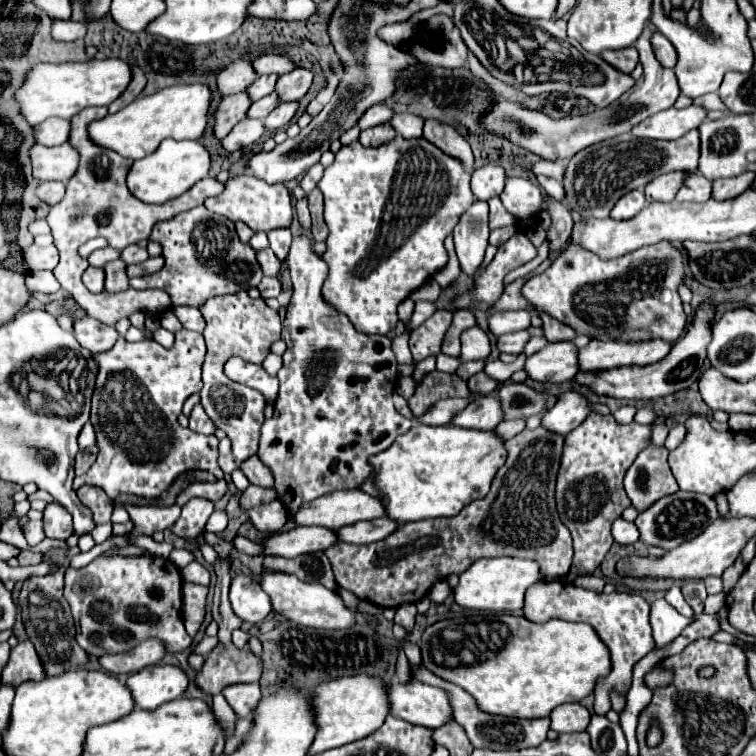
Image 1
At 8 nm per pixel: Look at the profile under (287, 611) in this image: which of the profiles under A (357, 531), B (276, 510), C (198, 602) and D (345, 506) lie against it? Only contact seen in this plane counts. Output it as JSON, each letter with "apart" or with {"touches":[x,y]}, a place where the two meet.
{"A":"apart","B":"apart","C":"apart","D":"apart"}

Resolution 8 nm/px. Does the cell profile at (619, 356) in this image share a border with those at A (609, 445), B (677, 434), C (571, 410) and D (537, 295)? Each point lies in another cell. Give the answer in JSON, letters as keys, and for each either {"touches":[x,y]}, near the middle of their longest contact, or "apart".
{"A":"apart","B":"apart","C":"apart","D":{"touches":[632,341]}}

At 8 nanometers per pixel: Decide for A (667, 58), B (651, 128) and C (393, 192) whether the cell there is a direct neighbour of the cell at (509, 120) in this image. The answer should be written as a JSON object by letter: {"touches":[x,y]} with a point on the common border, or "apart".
{"A":{"touches":[655,55]},"B":{"touches":[649,116]},"C":"apart"}

